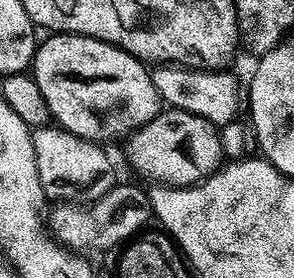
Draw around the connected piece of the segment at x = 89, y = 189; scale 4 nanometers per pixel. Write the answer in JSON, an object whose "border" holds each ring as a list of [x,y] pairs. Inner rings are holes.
{"border":[[[47,123],[32,129],[34,159],[38,163],[38,179],[48,199],[63,199],[68,203],[91,203],[112,188],[112,161],[94,141],[83,141],[78,135]]]}

